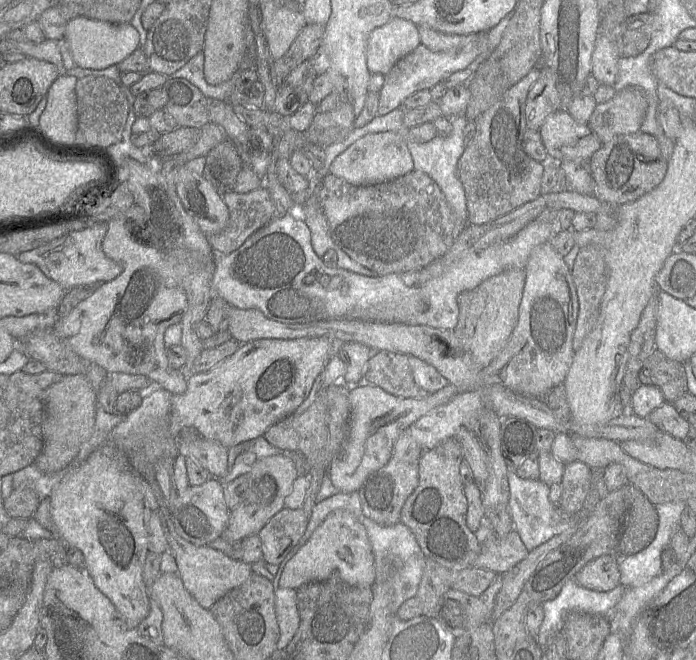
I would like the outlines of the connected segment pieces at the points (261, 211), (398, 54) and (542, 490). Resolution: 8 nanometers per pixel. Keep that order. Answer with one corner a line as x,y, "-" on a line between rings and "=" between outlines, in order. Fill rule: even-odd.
264,187
244,194
228,191
222,199
229,211
227,226
206,238
214,252
229,254
273,219
274,202
=
393,16
386,24
371,32
366,48
367,67
371,73
386,75
400,59
420,44
418,26
410,20
=
512,469
508,471
510,488
509,512
513,521
513,529
517,531
528,551
546,543
552,537
566,531
571,526
572,516
561,511
560,507
549,500
550,486
541,480
520,478

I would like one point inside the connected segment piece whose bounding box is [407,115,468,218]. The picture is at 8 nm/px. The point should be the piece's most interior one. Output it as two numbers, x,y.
438,158

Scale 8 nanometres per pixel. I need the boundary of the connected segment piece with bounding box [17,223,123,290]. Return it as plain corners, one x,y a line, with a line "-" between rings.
91,223
85,229
74,231
36,249
22,252
17,258
25,264
36,265
48,278
57,282
65,290
84,285
100,285
115,279
123,271
121,264
108,258
102,249
102,243
107,233
106,223

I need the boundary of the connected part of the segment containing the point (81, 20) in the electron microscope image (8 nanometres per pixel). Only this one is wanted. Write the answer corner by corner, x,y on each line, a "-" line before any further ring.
78,16
68,21
64,39
76,66
101,70
117,65
140,46
139,33
130,23
115,24

